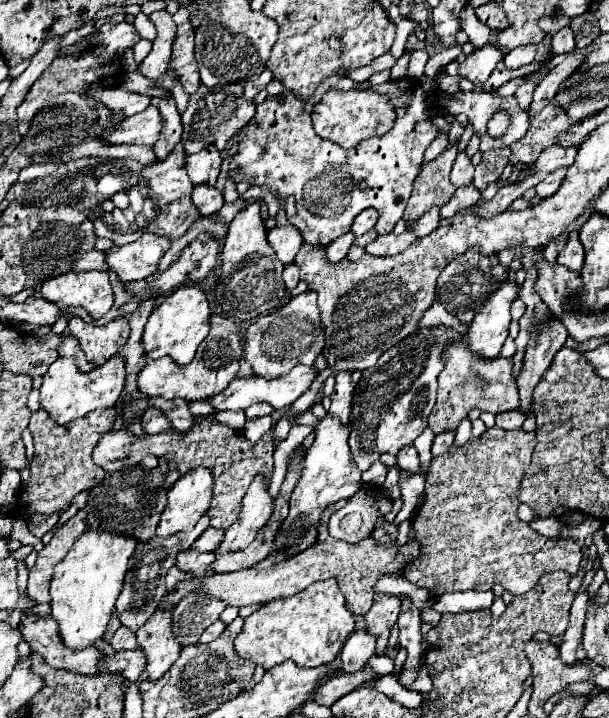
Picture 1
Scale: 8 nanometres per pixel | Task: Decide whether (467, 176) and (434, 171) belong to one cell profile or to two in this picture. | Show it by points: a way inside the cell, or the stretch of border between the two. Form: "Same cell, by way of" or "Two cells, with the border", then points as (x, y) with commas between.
Two cells, with the border (458, 187), (456, 187), (453, 184), (452, 179), (450, 179), (450, 173), (453, 169), (453, 164), (455, 163), (457, 154), (459, 154), (459, 152)

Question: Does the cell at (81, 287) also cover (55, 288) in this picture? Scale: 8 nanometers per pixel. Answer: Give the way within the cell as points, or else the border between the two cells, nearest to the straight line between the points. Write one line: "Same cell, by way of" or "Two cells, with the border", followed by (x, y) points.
Same cell, by way of (65, 291)

